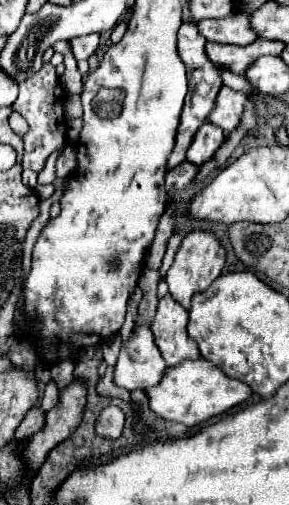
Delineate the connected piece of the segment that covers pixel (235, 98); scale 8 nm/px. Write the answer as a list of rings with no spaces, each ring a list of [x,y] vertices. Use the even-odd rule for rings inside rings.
[[[221,86],[219,94],[217,94],[215,108],[209,114],[209,120],[215,126],[223,128],[227,134],[233,132],[241,124],[241,116],[243,116],[243,110],[245,110],[247,100],[249,100],[247,94],[235,92],[235,90],[227,88],[227,86]]]

